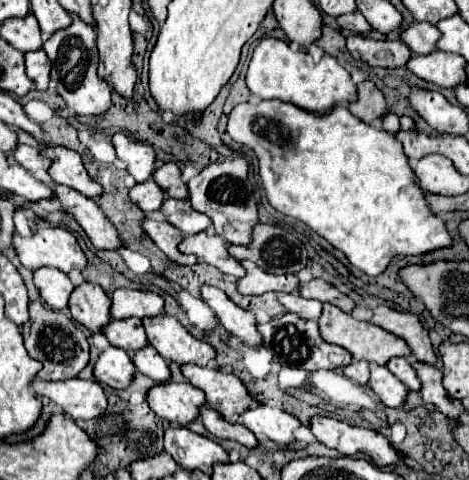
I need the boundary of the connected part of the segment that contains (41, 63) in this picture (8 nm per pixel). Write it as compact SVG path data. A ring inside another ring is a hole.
M43 49L25 53L25 73L29 75L29 79L33 79L35 89L47 89L49 71L51 71L51 63Z

